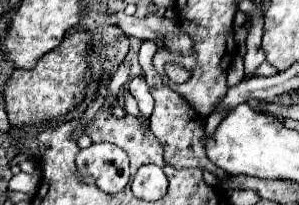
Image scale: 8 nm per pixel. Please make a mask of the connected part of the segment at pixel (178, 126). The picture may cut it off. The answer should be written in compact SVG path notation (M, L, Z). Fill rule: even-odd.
M143 41L139 50L139 63L145 71L145 81L151 89L151 95L155 99L155 109L149 117L151 121L151 133L157 137L157 141L163 145L163 157L165 163L175 167L175 169L189 169L189 167L197 167L203 171L213 173L219 179L229 177L223 169L219 169L217 165L213 165L207 155L205 155L205 145L201 141L203 137L203 125L205 121L201 117L197 117L197 113L193 113L193 109L189 109L189 103L183 97L177 97L177 93L173 93L173 89L169 89L167 85L163 85L159 73L153 69L153 57L157 52L158 46L152 41Z

